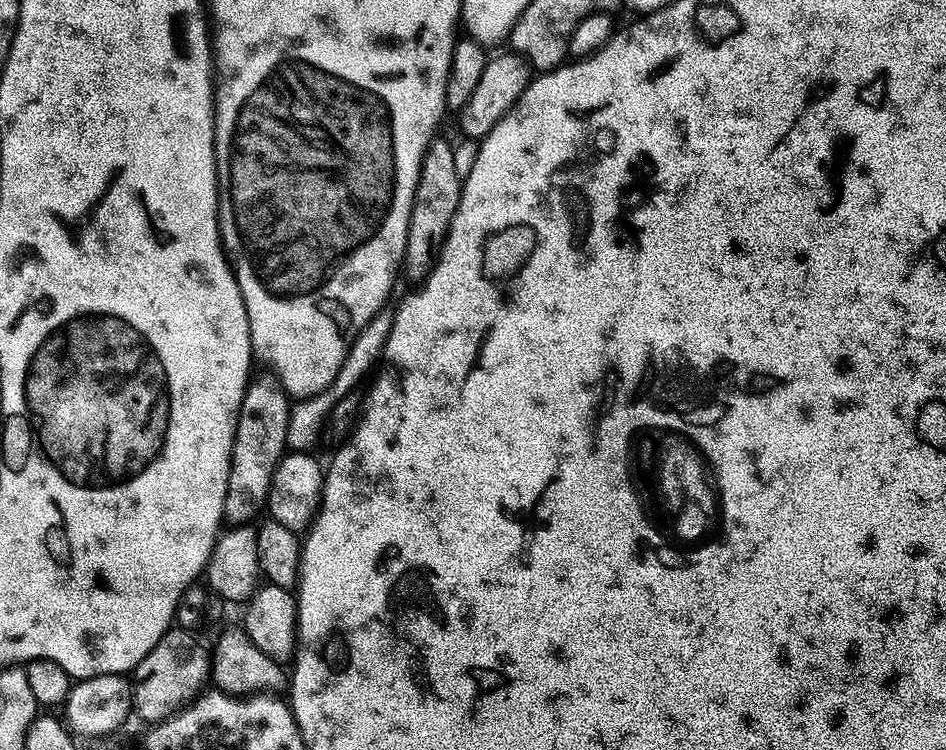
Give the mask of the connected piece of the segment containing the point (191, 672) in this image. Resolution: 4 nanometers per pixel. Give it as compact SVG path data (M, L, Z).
M173 626L169 628L162 639L158 642L158 646L154 646L154 650L150 650L150 654L146 654L146 658L141 660L134 670L134 689L135 689L135 705L134 712L140 715L144 720L152 720L151 722L159 722L168 719L169 716L181 711L185 706L191 705L205 691L204 683L210 680L210 652L200 645L200 640L189 629L181 626Z

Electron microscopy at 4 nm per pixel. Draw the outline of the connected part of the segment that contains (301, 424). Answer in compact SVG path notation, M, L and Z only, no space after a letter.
M391 311L379 312L369 324L357 334L356 340L348 350L347 358L342 362L334 382L326 390L322 390L317 396L310 396L307 400L302 400L291 405L288 414L288 448L293 452L307 453L312 450L320 440L320 435L324 432L324 423L328 420L328 415L347 398L352 392L352 387L371 370L384 355L384 348L388 345L388 335L392 330Z

